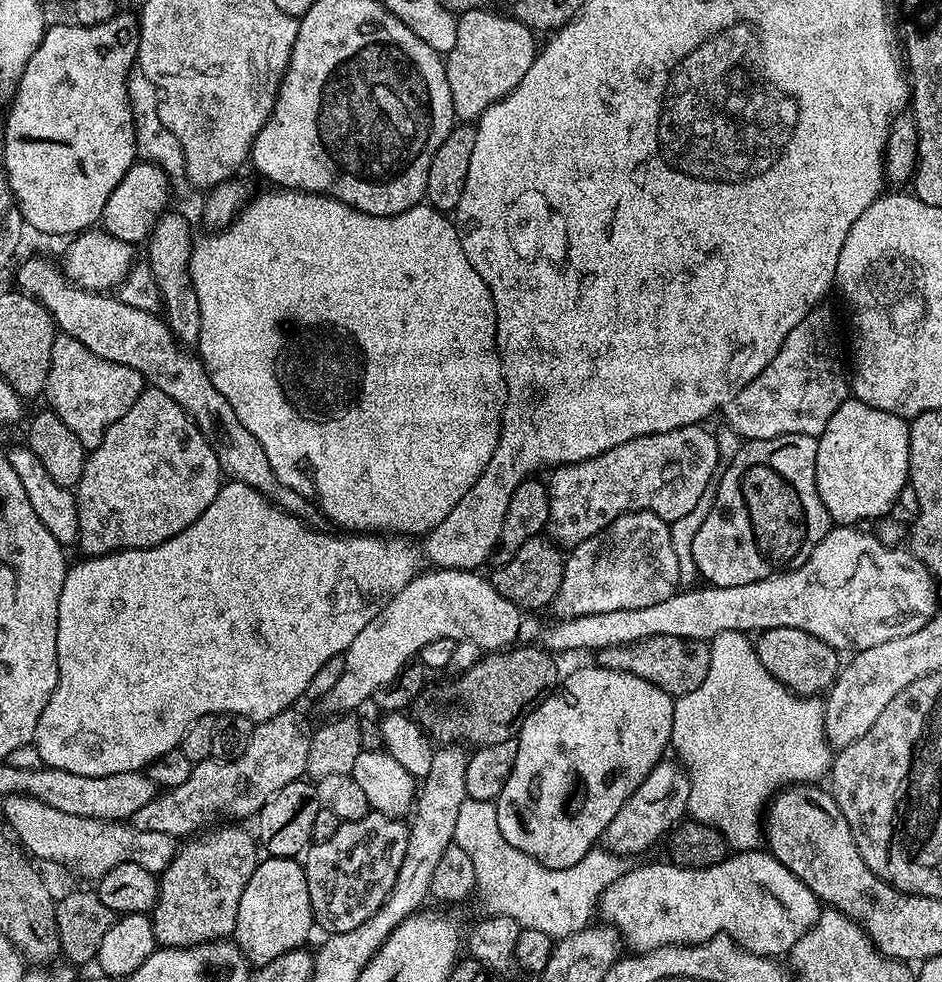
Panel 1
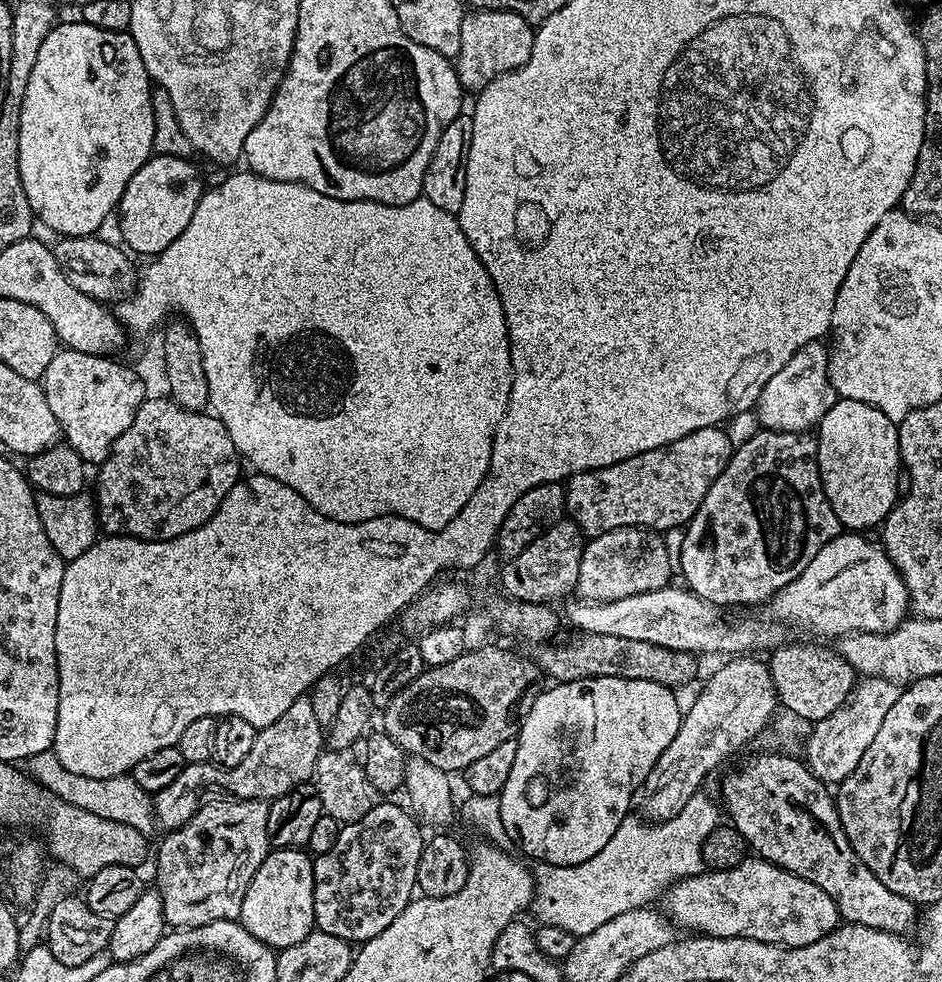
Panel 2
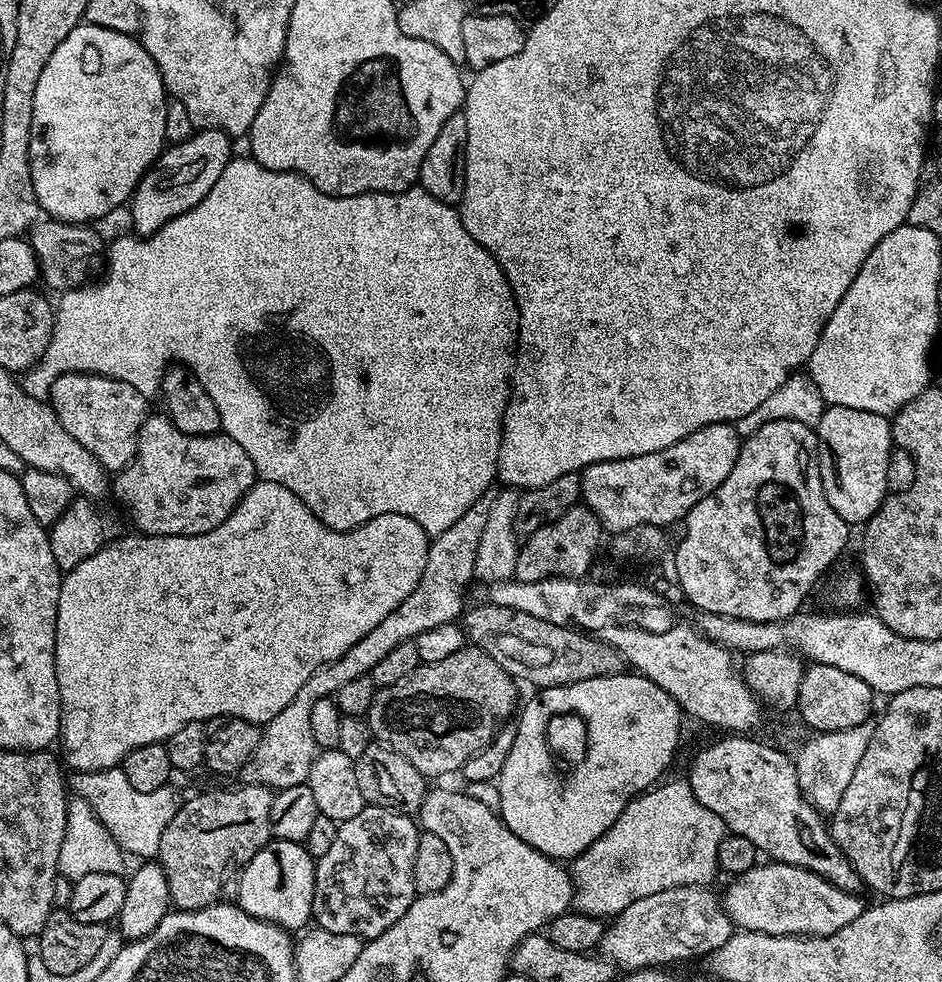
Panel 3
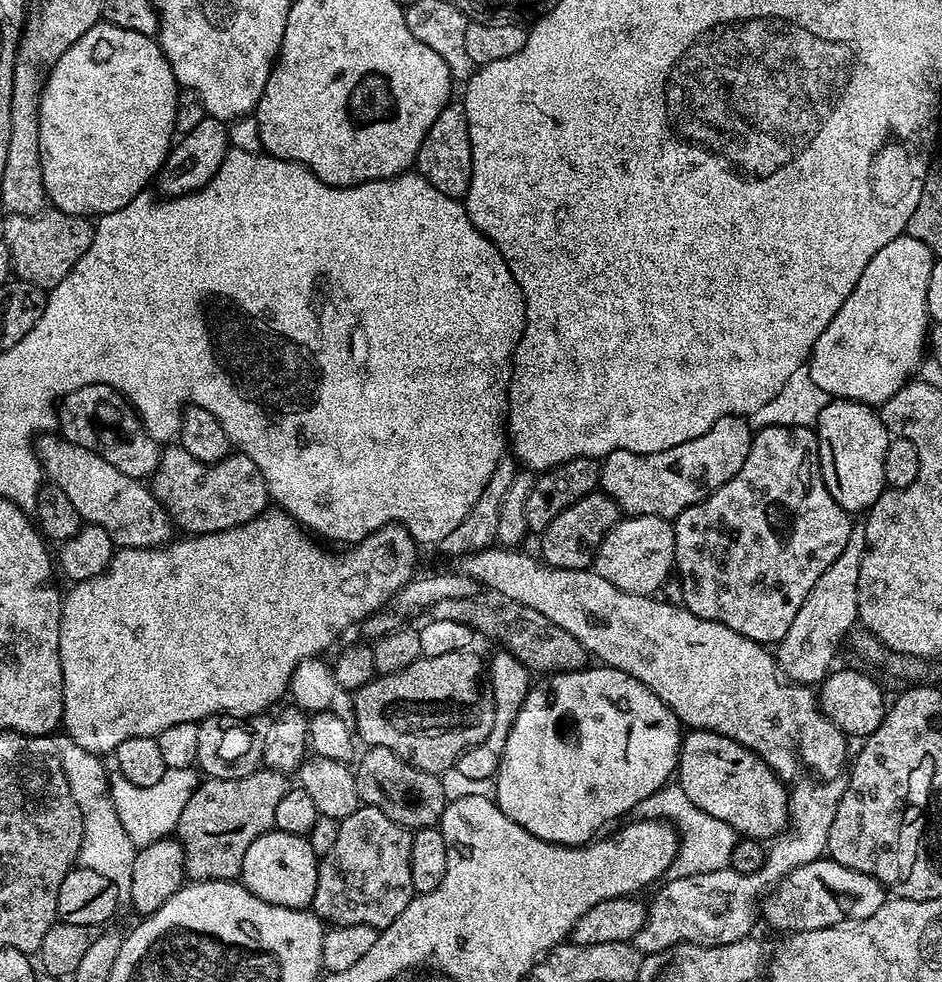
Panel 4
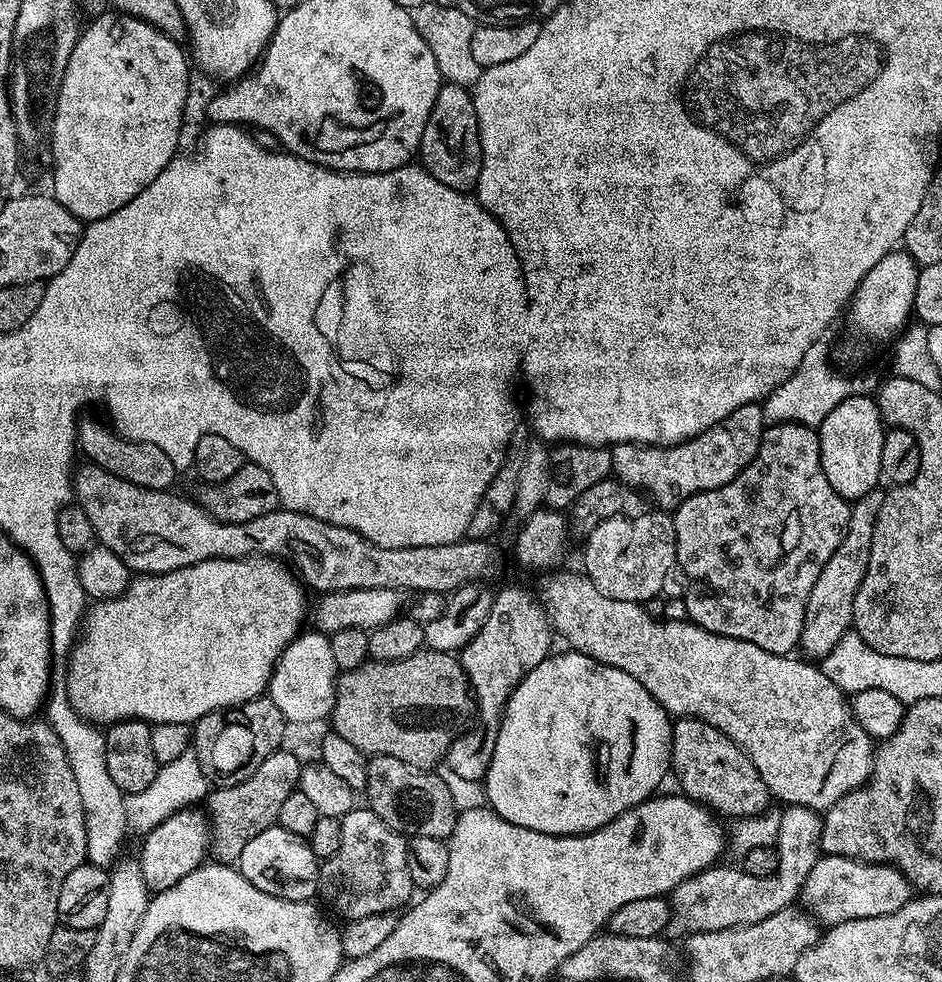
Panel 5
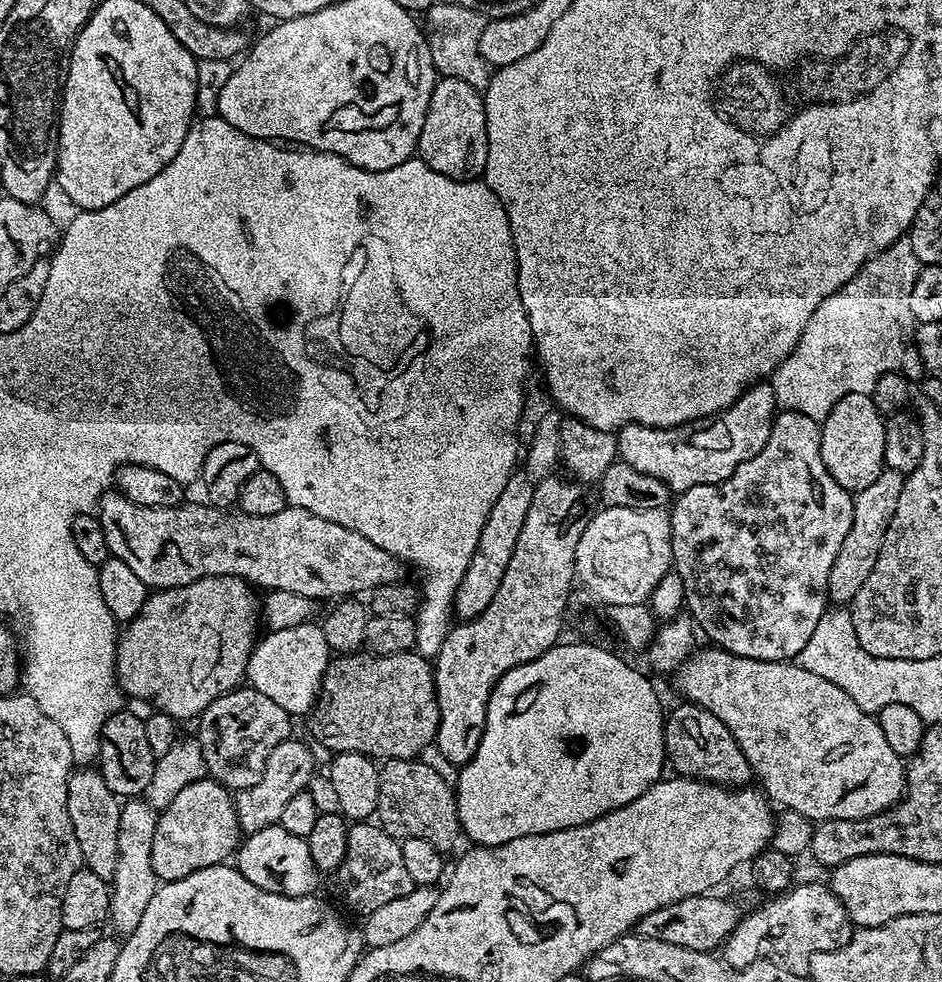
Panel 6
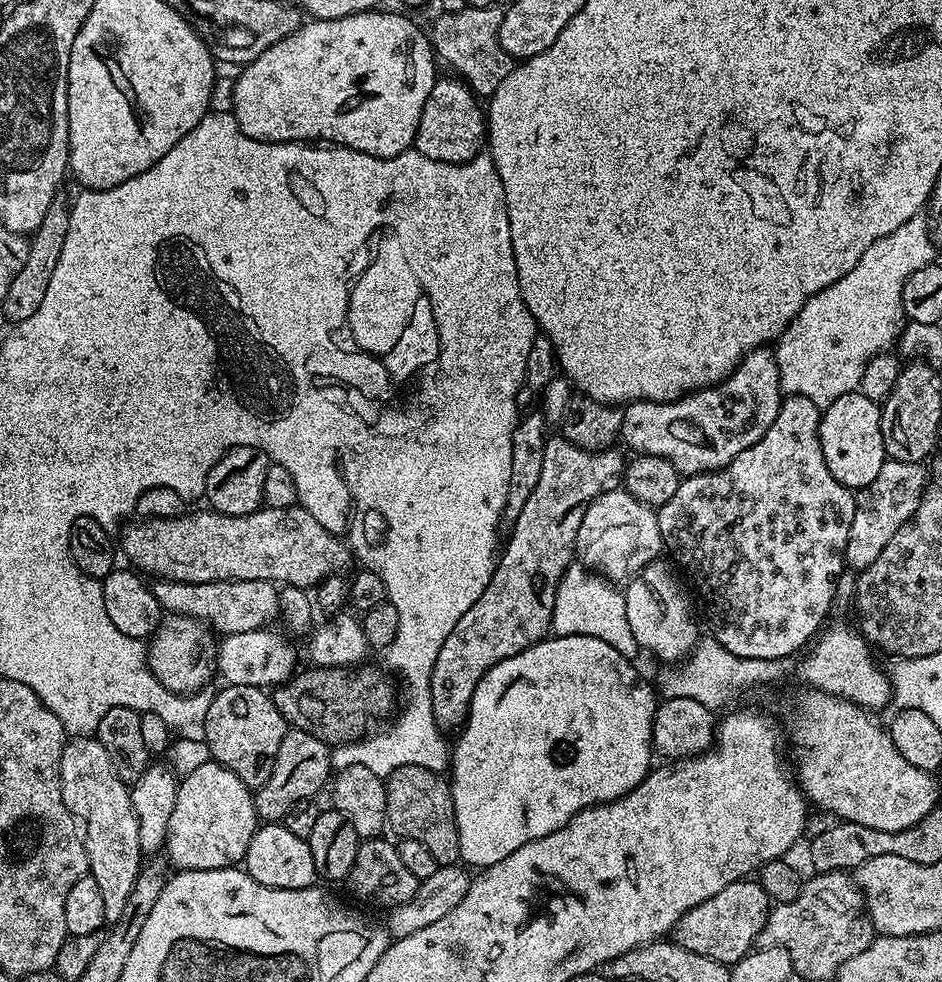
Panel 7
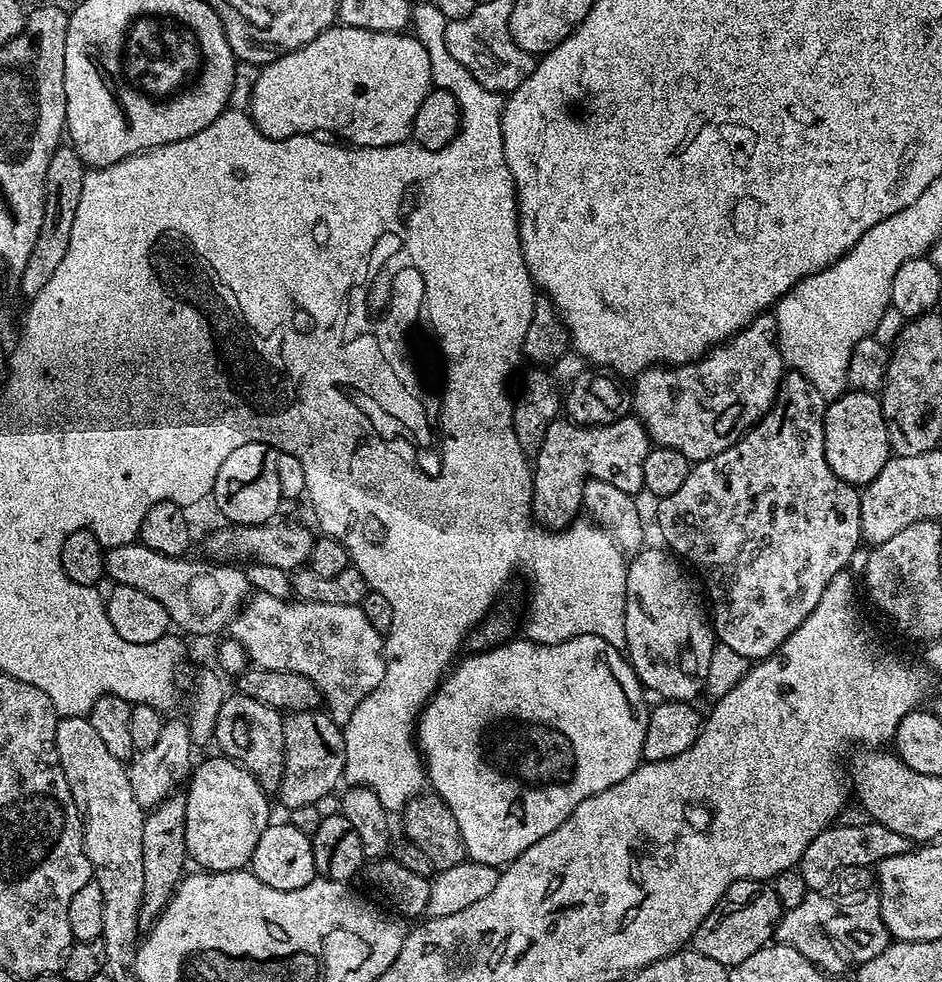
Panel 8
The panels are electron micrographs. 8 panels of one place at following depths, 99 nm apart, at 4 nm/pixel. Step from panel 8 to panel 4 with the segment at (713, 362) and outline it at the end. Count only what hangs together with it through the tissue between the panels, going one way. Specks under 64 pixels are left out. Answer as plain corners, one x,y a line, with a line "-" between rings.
742,416
718,418
702,438
694,438
690,442
682,442
682,446
673,446
670,450
662,450
658,454
634,454
630,450
614,450
603,457
600,466
599,491
606,493
616,503
621,513
629,517
662,516
675,518
690,506
702,502
714,490
721,488
738,470
742,470
742,462
746,462
746,454
750,454
754,430
747,419

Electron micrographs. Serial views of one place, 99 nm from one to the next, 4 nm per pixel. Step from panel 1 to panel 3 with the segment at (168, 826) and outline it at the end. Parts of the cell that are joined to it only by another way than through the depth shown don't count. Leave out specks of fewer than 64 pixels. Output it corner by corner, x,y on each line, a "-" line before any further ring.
481,498
474,502
474,506
470,506
470,510
466,510
466,514
462,514
462,518
458,518
458,522
454,522
454,526
450,526
450,530
442,530
442,534
431,537
426,554
426,570
422,570
422,578
414,594
410,594
410,598
406,598
398,610
390,610
390,614
386,614
386,618
382,618
382,622
378,622
378,626
374,626
366,638
358,638
358,642
354,642
354,646
350,646
350,650
342,654
340,660
314,670
314,674
306,678
302,690
294,694
290,706
286,706
282,714
263,725
252,759
242,770
243,783
261,784
273,790
306,784
310,766
318,753
310,727
314,702
318,702
318,698
332,696
354,678
369,675
374,666
378,666
378,662
382,662
382,658
394,650
394,646
402,646
402,642
407,640
415,641
418,634
434,630
434,626
451,624
461,619
466,608
464,590
474,580
475,554
478,552
482,530
485,529
488,505
489,501

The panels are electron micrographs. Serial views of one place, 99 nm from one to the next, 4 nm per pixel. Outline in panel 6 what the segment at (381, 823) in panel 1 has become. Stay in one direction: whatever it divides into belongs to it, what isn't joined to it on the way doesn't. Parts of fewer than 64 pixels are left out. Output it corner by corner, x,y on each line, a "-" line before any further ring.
356,822
349,827
346,858
336,868
334,879
345,906
360,912
361,917
378,910
378,906
386,906
386,902
394,902
394,898
402,898
402,894
410,894
414,886
406,871
400,841
386,834
376,822

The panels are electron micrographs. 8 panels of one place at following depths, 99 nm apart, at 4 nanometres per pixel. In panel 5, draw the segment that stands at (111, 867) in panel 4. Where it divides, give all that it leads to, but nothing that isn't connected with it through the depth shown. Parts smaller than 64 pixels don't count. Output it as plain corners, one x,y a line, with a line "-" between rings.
53,691
46,701
46,722
58,734
58,742
62,742
62,750
66,750
66,758
70,762
70,770
74,770
74,782
78,782
78,794
84,807
86,822
86,842
88,843
87,863
96,864
108,870
121,859
124,839
130,836
125,793
114,786
114,778
110,778
110,770
106,770
106,742
104,732
91,720
84,720
68,701
67,691

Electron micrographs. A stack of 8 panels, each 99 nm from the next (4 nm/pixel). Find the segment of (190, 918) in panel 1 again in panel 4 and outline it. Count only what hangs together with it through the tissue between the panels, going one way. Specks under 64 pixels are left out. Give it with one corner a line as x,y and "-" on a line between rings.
264,766
246,778
205,779
190,794
182,818
178,818
175,839
184,848
184,871
189,881
236,880
242,870
242,858
250,842
276,827
274,814
278,802
286,798
289,777

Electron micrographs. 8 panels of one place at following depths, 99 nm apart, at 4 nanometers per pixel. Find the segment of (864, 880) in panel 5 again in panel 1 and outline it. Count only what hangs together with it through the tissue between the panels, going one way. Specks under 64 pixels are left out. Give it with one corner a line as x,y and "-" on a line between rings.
753,850
750,852
733,851
728,854
724,860
716,865
706,866
705,868
683,868
679,864
667,862
667,864
644,864
641,868
629,867
624,875
617,878
610,886
606,886
604,893
600,895
600,903
598,905
598,916
605,925
611,926
618,933
621,941
625,945
628,944
633,953
639,954
649,952
650,950
658,950
662,946
670,946
671,944
701,944
710,938
722,935
728,936
740,948
745,948
748,952
753,952
759,956
771,956
780,958
791,953
792,947
798,942
798,938
802,938
816,924
816,919
820,917
822,905
816,899
816,895
811,892
801,882
797,876
790,870
786,870
786,866
782,866
782,862
778,862
778,858
774,858
771,851

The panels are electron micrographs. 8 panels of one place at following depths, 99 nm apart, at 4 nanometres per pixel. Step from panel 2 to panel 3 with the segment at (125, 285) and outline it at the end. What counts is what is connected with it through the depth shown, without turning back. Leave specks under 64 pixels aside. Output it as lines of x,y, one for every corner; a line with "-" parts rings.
51,218
41,219
33,224
30,229
30,243
36,255
36,264
40,267
39,279
41,281
45,280
52,288
60,288
59,290
79,288
89,283
90,277
93,275
91,272
99,264
101,267
102,257
106,252
105,241
100,241
99,234
92,228
95,227
83,224
68,224
65,220
53,220

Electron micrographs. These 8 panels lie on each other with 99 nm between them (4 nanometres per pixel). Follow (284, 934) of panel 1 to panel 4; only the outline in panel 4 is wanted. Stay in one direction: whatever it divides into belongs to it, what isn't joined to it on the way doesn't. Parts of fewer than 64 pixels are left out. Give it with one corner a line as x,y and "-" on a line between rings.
273,830
250,842
246,858
242,858
239,879
245,888
267,904
307,909
314,898
318,882
318,857
314,854
307,836

